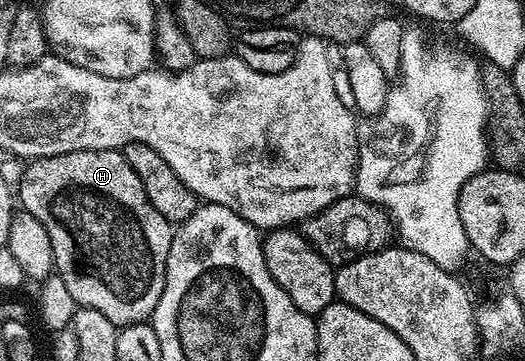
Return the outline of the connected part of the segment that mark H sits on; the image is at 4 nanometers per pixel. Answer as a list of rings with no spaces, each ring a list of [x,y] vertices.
[[[113,148],[108,150],[76,150],[68,154],[40,156],[31,159],[27,164],[30,165],[23,170],[22,181],[16,184],[16,196],[20,201],[21,211],[32,214],[32,218],[40,218],[40,222],[44,222],[44,226],[48,230],[48,238],[52,238],[56,275],[64,278],[64,286],[68,286],[68,294],[72,294],[75,305],[91,308],[104,314],[104,318],[108,318],[116,326],[149,321],[156,310],[156,302],[160,302],[160,294],[164,290],[168,250],[172,246],[174,228],[164,218],[164,214],[160,214],[160,210],[156,210],[156,206],[152,206],[152,202],[148,202],[148,194],[144,194],[144,185],[141,184],[140,178],[136,178],[136,170],[132,170],[132,166],[128,166],[125,151]]]

